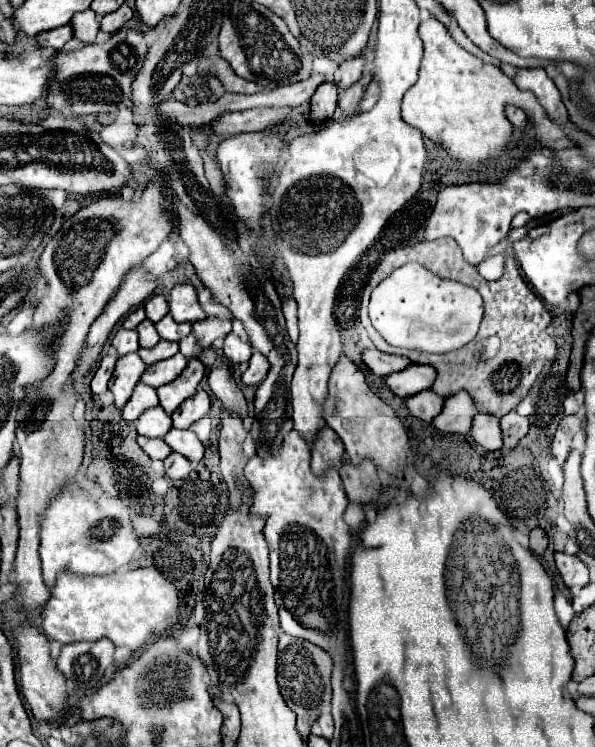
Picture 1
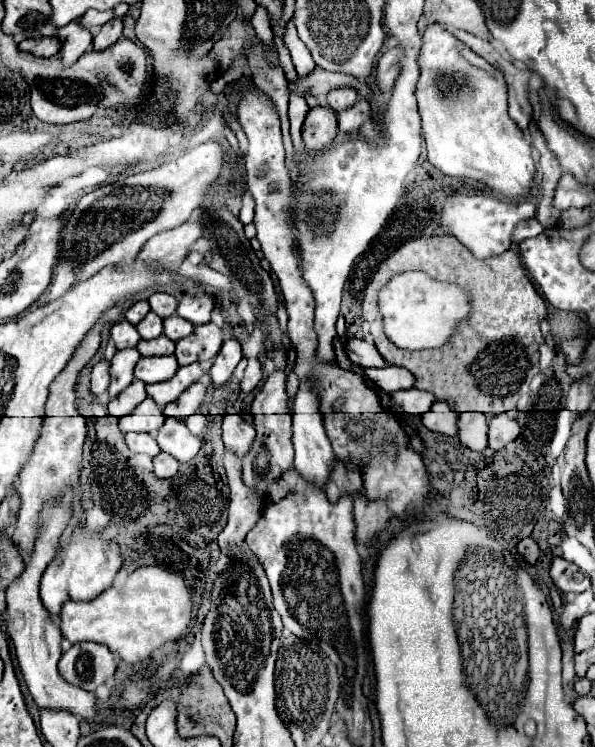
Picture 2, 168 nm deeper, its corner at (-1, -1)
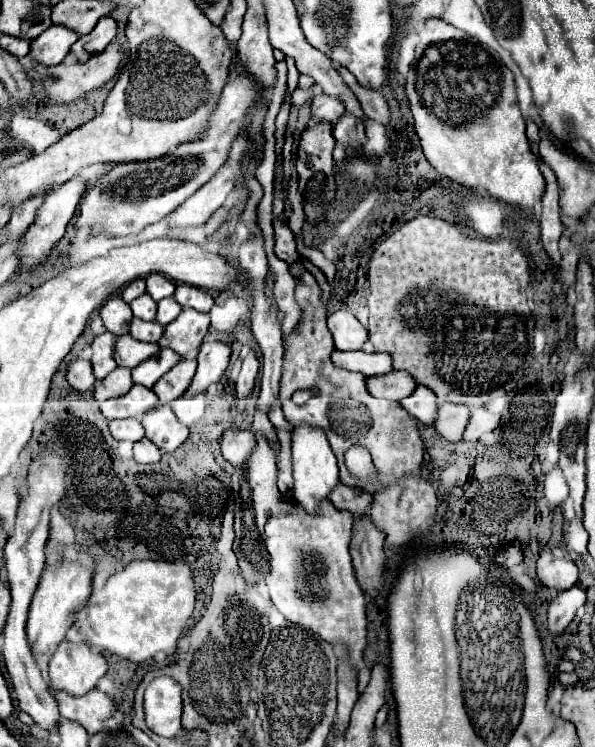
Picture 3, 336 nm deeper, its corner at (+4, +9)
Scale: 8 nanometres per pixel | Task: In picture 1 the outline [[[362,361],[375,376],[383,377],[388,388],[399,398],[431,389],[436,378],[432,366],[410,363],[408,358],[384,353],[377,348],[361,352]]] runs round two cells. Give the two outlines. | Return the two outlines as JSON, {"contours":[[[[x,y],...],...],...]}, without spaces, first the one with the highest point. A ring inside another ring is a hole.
{"contours":[[[[368,348],[361,352],[362,361],[375,376],[385,377],[388,374],[404,370],[410,365],[408,358],[384,353],[377,348]]],[[[410,363],[399,372],[383,377],[388,388],[399,398],[406,399],[414,394],[431,389],[436,378],[436,370],[432,366]]]]}

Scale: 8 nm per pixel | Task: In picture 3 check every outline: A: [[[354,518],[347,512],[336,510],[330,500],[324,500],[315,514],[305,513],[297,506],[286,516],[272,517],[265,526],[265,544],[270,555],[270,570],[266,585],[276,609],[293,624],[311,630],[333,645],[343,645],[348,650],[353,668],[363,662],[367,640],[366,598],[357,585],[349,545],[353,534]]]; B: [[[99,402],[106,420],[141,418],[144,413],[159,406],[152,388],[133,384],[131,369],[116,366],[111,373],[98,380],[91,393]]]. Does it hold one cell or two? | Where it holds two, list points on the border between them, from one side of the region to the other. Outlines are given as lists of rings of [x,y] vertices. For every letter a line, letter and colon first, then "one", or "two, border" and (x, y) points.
A: one
B: two, border (133, 384), (123, 394), (99, 402)

